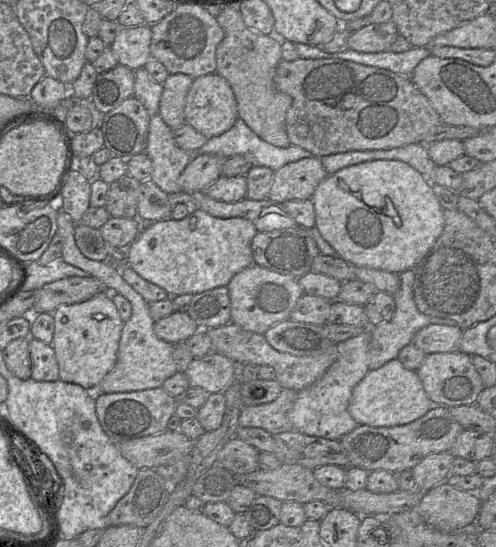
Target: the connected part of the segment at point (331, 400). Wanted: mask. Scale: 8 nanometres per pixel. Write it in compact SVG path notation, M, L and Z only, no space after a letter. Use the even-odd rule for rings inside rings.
M370 328L337 344L337 358L324 375L311 386L297 392L289 413L293 431L309 436L339 440L358 426L348 412L355 386L367 375Z

